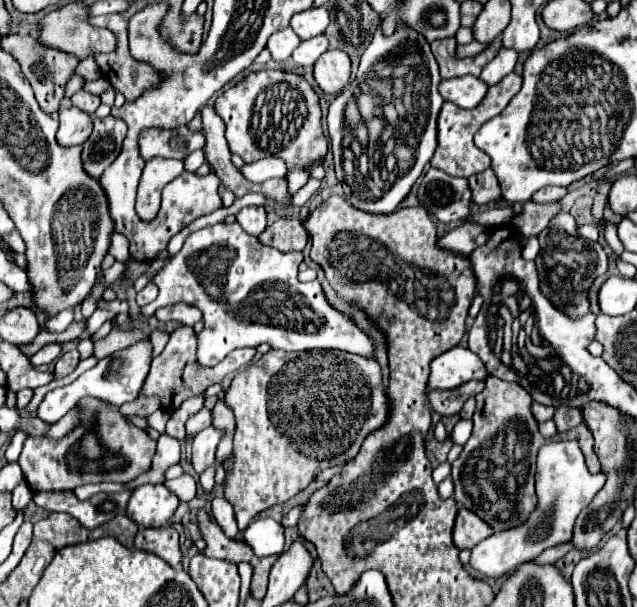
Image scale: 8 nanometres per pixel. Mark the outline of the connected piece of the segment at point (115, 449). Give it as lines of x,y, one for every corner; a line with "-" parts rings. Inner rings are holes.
80,399
78,411
82,411
82,423
78,423
70,435
62,439
50,439
46,435
26,439
18,463
34,493
70,491
82,483
128,483
150,469
156,441
152,441
144,429
128,423
114,405
102,399

